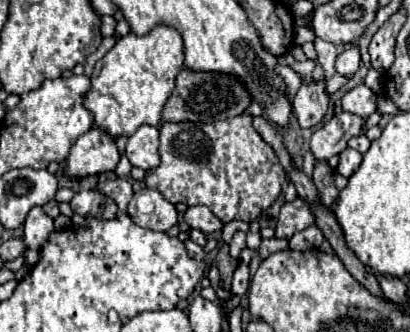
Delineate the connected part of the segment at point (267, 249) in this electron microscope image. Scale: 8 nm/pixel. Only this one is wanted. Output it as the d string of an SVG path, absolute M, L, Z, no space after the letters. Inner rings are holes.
M263 238L261 248L259 248L259 258L261 258L261 260L265 260L269 254L279 252L279 250L285 250L285 248L287 248L287 242L285 242L285 240L281 240L281 238L269 238L269 240L265 240L265 238Z

